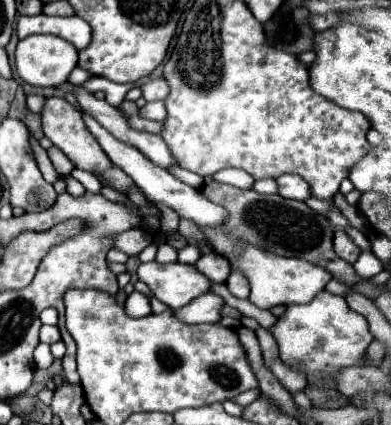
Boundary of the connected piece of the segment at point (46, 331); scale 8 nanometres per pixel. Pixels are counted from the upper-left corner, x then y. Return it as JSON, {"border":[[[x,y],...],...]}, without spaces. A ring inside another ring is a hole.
{"border":[[[43,325],[43,327],[41,327],[41,333],[39,333],[39,341],[41,341],[41,343],[47,343],[47,345],[61,341],[59,329],[57,329],[57,327],[51,327],[51,325]]]}

